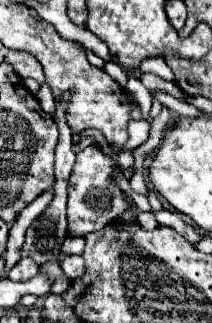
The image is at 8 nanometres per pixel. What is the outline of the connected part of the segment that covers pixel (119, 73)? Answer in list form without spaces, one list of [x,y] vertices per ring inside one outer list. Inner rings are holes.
[[[111,61],[106,62],[104,65],[104,71],[108,73],[122,88],[126,86],[127,76],[122,68]]]

